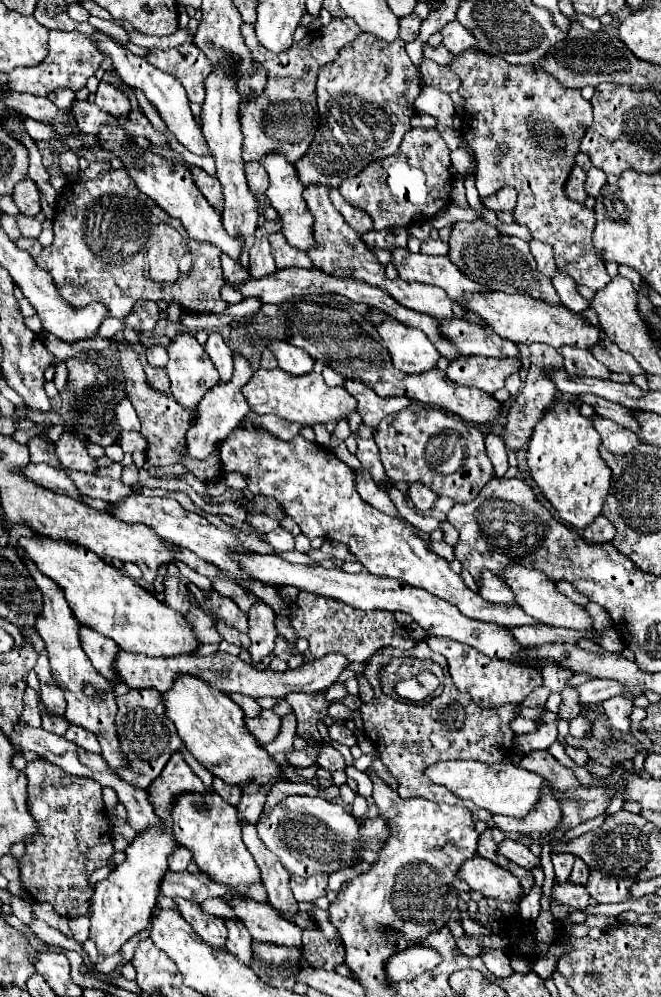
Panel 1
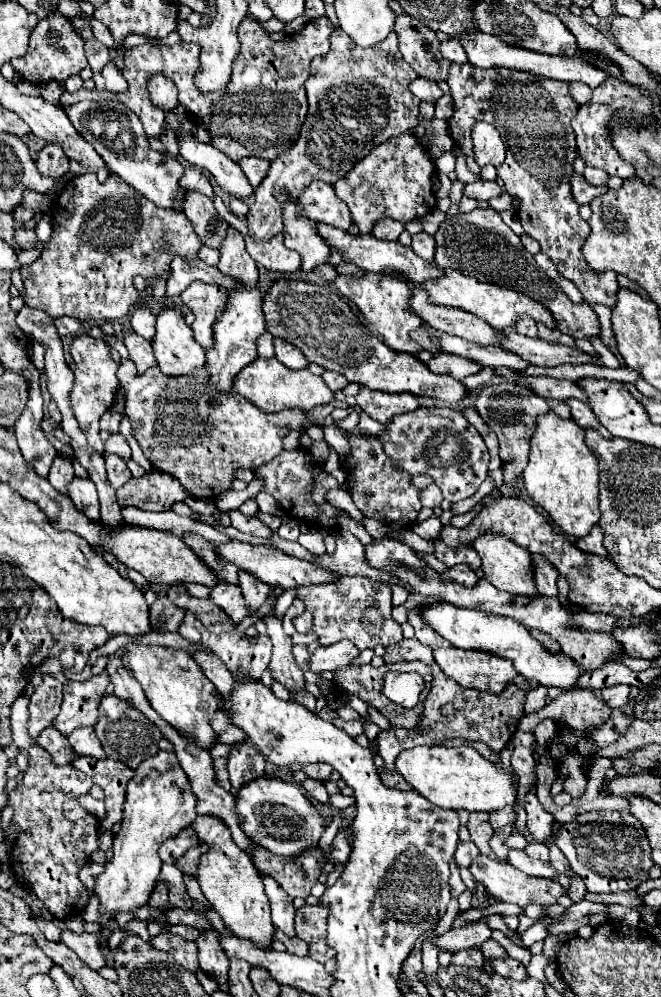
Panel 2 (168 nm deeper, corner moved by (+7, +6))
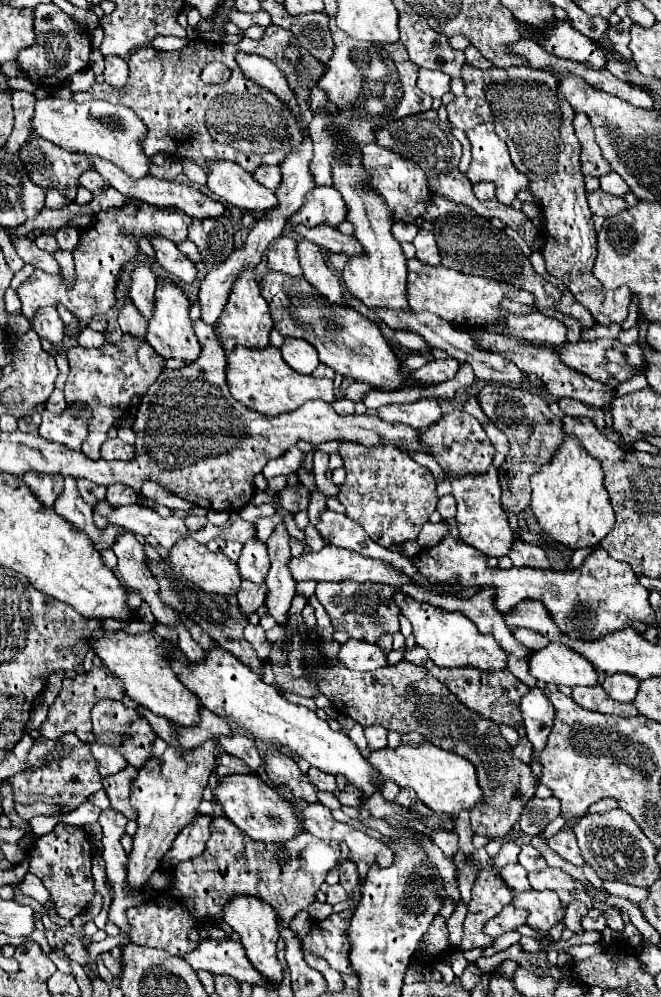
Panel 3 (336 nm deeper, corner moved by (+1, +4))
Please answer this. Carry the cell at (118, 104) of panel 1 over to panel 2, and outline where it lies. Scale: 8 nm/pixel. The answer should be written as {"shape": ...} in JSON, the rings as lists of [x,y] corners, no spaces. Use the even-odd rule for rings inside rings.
{"shape":[[[108,62],[102,72],[94,72],[94,82],[96,82],[96,88],[98,90],[110,90],[110,92],[124,92],[128,88],[122,72],[118,70],[118,66],[114,62]]]}

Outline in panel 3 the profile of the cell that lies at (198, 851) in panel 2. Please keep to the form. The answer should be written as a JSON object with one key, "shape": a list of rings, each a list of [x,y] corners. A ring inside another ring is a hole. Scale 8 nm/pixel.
{"shape":[[[228,818],[212,822],[212,836],[206,850],[190,862],[180,862],[172,870],[172,884],[156,896],[156,900],[128,908],[130,942],[152,946],[183,957],[194,950],[186,948],[188,930],[204,918],[222,918],[222,906],[234,894],[248,894],[270,902],[270,906],[288,924],[296,912],[306,910],[320,890],[326,874],[340,862],[340,846],[334,840],[320,840],[308,832],[294,836],[282,844],[254,842],[246,838]]]}

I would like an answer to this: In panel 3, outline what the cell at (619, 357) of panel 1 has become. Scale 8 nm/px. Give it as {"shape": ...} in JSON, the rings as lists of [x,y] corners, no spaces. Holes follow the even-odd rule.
{"shape":[[[448,214],[438,220],[434,220],[434,236],[440,248],[440,258],[442,266],[472,274],[472,276],[484,276],[484,278],[494,278],[498,282],[512,284],[516,288],[528,290],[530,294],[536,296],[534,306],[538,310],[558,310],[558,302],[562,298],[562,290],[552,286],[548,280],[538,276],[528,260],[524,256],[522,248],[518,246],[516,240],[512,240],[504,230],[490,226],[490,222],[482,216],[470,216],[470,214]]]}

